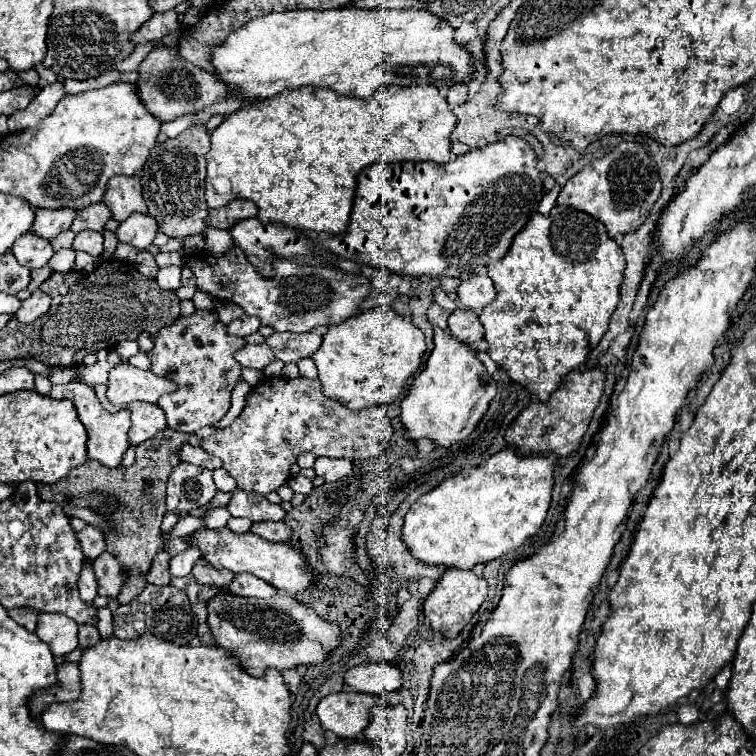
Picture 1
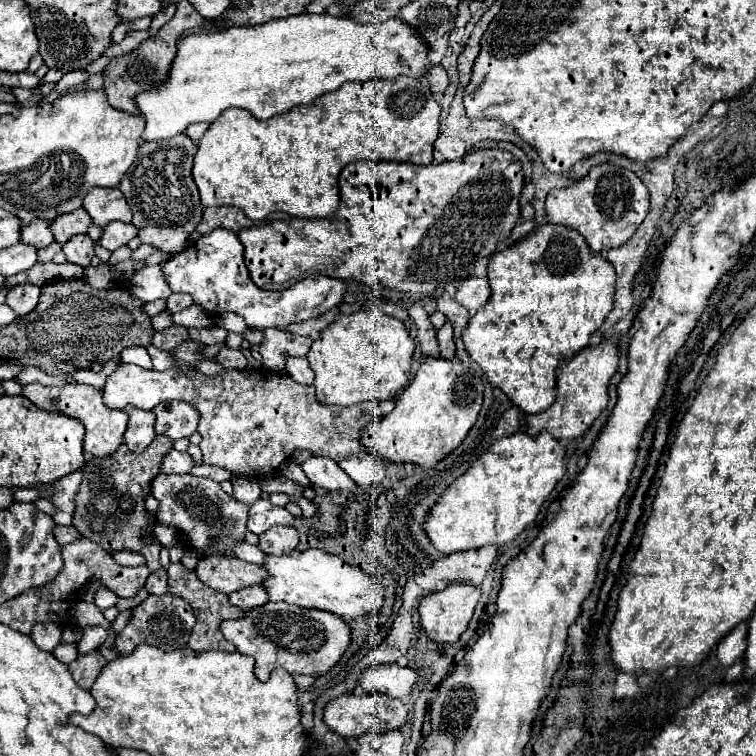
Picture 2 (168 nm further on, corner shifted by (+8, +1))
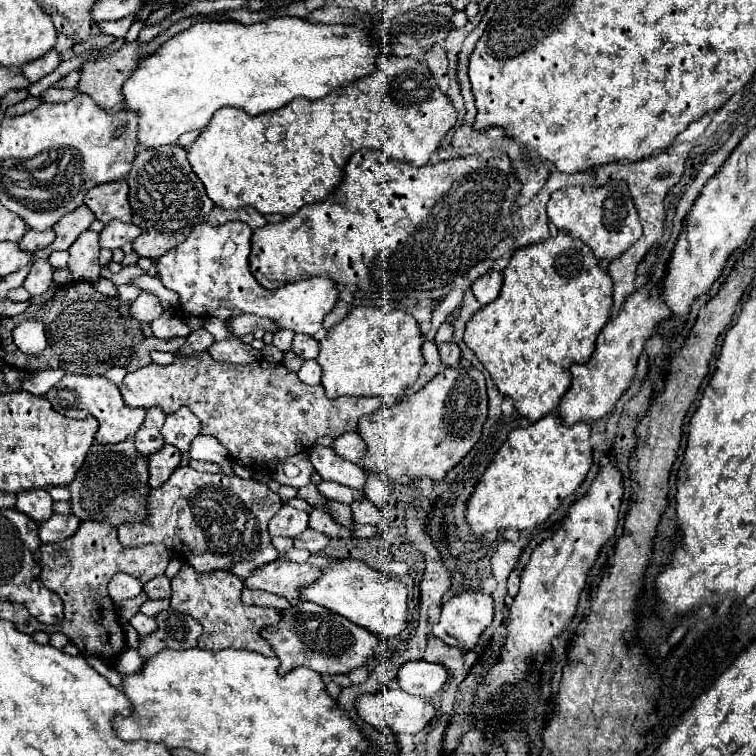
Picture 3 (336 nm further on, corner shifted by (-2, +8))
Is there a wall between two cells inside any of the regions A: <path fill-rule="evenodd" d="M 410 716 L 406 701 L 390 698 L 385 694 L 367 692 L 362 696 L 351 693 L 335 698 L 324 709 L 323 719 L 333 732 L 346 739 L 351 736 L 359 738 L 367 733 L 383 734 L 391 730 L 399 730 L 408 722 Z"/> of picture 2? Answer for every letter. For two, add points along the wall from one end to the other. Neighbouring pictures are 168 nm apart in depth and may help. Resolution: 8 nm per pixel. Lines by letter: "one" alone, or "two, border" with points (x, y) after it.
A: one

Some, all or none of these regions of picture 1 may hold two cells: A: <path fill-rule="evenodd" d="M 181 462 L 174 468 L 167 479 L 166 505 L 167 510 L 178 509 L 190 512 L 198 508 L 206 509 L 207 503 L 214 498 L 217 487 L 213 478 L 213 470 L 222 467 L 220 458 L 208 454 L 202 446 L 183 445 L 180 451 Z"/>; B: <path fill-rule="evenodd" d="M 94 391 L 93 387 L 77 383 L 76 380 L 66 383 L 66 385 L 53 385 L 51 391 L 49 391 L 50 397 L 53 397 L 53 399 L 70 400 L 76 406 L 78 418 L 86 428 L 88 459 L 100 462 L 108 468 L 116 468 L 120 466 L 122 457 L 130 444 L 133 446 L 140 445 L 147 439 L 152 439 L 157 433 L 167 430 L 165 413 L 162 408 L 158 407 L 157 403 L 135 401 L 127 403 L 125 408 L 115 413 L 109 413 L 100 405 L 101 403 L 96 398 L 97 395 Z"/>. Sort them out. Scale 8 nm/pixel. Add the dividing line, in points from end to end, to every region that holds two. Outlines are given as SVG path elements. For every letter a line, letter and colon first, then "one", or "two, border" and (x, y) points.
A: two, border (181, 461), (192, 462), (212, 470)
B: two, border (126, 407), (130, 413), (130, 425), (127, 430), (127, 439), (130, 443)

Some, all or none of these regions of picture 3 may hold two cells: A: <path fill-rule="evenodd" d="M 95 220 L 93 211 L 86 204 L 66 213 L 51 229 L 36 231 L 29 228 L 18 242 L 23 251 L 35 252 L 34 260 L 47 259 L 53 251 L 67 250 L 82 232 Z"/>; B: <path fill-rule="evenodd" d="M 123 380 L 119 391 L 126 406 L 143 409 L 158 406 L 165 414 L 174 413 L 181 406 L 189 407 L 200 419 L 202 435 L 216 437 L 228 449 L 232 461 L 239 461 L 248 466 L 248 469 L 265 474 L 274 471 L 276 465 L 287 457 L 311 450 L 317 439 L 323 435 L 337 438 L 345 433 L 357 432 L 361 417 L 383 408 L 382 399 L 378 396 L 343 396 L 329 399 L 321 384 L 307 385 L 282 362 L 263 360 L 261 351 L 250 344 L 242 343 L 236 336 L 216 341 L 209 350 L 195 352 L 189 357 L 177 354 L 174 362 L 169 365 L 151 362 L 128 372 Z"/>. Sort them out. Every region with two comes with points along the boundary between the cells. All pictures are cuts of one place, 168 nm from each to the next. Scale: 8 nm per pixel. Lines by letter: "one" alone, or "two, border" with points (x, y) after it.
A: two, border (53, 228), (53, 241), (49, 245), (34, 251)
B: two, border (209, 350), (211, 356), (222, 362), (245, 363), (254, 359), (262, 360)

